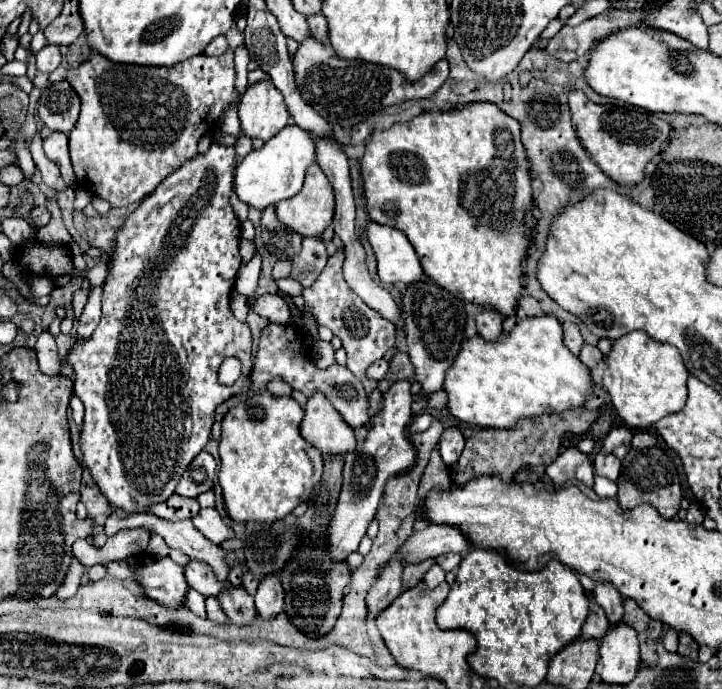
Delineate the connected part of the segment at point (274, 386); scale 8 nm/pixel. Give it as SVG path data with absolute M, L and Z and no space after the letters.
M274 378L267 386L267 390L276 396L291 396L292 388L280 378Z

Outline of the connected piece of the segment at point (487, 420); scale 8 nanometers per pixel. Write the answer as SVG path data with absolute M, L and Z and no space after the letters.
M538 315L520 319L512 331L502 333L494 343L484 341L480 335L464 339L452 367L446 371L444 391L448 395L448 411L456 419L480 427L508 429L520 417L536 417L582 407L586 395L592 391L592 379L590 371L580 363L580 359L564 347L560 321L554 315Z

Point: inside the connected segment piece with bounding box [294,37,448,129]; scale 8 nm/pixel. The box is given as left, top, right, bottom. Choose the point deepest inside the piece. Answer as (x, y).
(340, 90)

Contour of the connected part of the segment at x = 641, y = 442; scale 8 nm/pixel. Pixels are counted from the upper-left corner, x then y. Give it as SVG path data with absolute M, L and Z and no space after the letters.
M636 432L634 439L632 439L632 447L634 449L646 449L658 446L658 440L656 437L650 435L650 433Z

